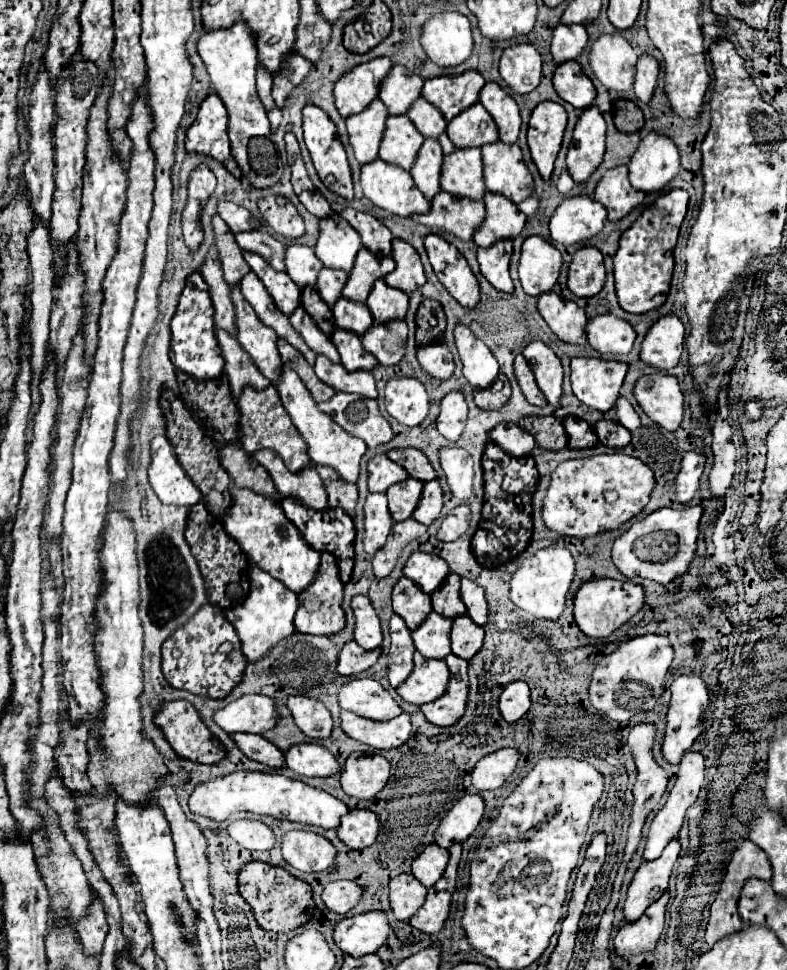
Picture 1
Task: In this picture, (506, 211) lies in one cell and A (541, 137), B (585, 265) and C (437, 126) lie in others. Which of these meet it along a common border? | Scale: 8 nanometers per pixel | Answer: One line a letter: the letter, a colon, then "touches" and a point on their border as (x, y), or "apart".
A: apart
B: apart
C: apart

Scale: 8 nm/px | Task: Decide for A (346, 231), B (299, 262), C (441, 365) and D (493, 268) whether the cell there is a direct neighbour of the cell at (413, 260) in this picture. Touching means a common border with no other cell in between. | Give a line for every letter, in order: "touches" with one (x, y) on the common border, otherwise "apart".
A: apart
B: apart
C: apart
D: apart

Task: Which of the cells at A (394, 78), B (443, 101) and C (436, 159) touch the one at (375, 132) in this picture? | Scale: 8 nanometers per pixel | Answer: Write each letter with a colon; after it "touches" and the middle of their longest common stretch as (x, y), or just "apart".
A: touches (383, 105)
B: apart
C: apart

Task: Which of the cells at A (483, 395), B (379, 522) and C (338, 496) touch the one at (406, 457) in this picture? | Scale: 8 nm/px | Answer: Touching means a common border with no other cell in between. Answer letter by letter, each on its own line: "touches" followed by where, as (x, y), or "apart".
A: apart
B: apart
C: apart

